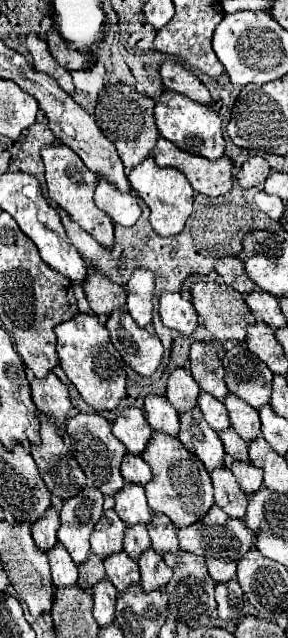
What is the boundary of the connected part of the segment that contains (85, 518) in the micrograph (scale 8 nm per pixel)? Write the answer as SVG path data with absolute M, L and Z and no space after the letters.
M87 489L85 493L63 503L61 527L57 539L69 551L71 559L81 565L89 557L89 537L95 531L103 515L103 495L99 489Z

